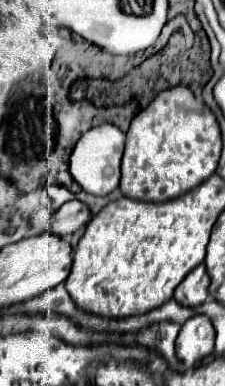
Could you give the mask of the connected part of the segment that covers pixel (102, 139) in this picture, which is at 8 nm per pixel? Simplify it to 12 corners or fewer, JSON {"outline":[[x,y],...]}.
{"outline":[[112,124],[82,134],[70,174],[84,192],[118,188],[126,134]]}

